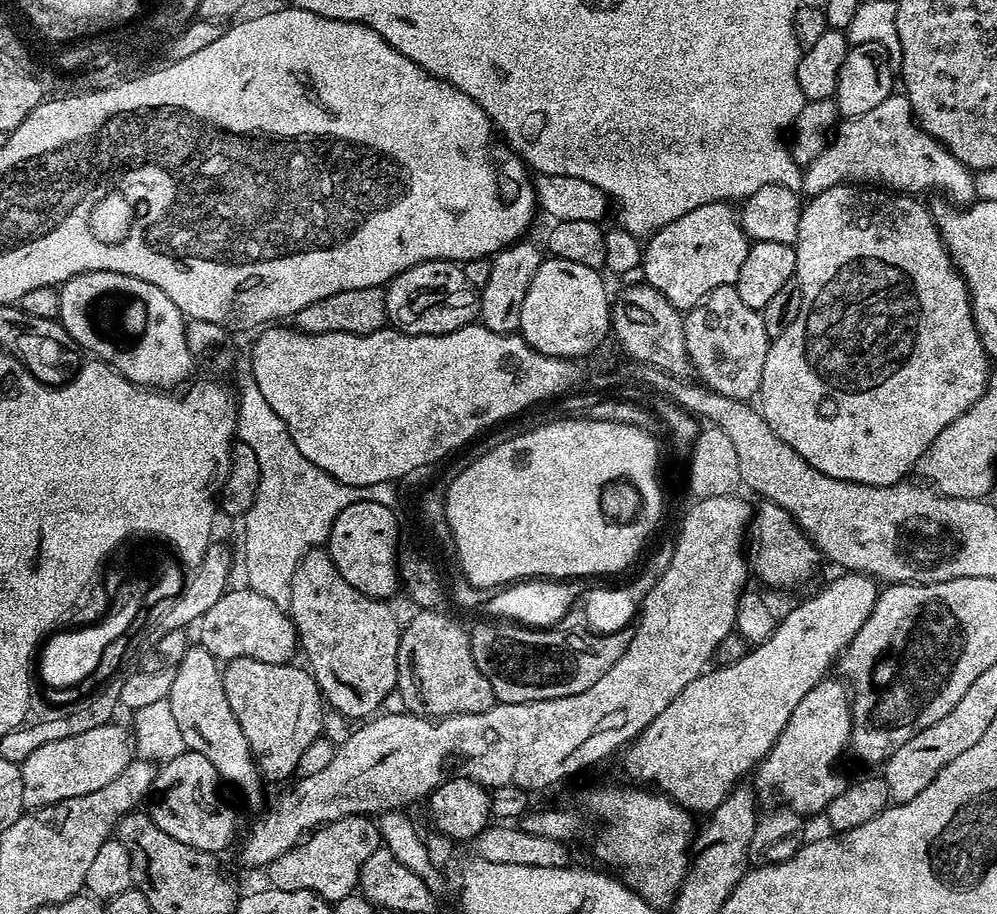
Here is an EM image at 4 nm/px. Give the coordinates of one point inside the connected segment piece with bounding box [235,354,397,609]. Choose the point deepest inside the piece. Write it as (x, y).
(278, 529)

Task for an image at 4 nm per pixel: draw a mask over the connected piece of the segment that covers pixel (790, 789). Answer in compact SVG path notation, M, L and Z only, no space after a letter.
M825 678L819 680L814 687L808 691L806 698L794 706L794 714L790 714L790 722L782 730L782 734L774 742L774 746L764 755L755 769L756 776L755 787L761 793L773 792L776 796L781 796L783 807L792 809L801 814L808 812L823 813L842 794L846 783L846 777L836 769L836 763L840 760L844 748L849 747L850 737L852 734L852 709L850 707L850 693L847 683L843 679Z

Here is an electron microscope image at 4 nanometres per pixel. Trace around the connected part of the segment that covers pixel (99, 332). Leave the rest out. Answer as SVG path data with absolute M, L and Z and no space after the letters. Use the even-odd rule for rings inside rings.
M87 272L59 285L59 290L60 325L85 353L92 352L88 354L122 373L131 384L149 390L176 390L189 379L187 376L192 372L194 359L186 344L186 317L162 290L158 290L158 286L150 286L150 282L142 282L142 278L130 278L117 272Z

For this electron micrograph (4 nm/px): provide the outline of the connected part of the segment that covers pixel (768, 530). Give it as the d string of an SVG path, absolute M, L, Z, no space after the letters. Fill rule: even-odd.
M771 502L761 505L757 512L755 509L746 532L746 559L751 575L772 588L792 588L815 570L816 563L822 560L821 552L782 506Z

